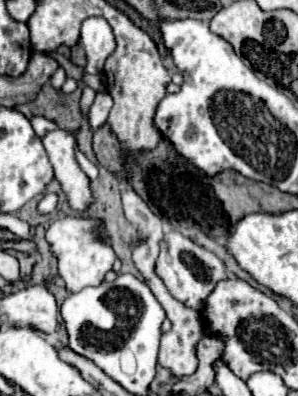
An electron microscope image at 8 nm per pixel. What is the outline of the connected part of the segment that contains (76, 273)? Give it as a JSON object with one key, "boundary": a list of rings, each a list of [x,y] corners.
{"boundary":[[[72,214],[58,218],[46,230],[46,242],[54,258],[58,260],[58,274],[66,284],[68,292],[80,292],[86,286],[98,286],[104,280],[104,274],[112,268],[116,254],[112,246],[100,236],[102,218],[88,218],[84,214]]]}

